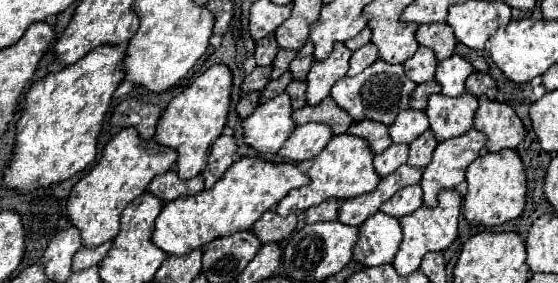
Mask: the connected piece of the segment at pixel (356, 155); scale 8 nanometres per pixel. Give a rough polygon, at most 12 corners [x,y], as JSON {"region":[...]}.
{"region":[[334,135],[312,159],[310,183],[276,207],[280,217],[370,193],[380,177],[368,143]]}

